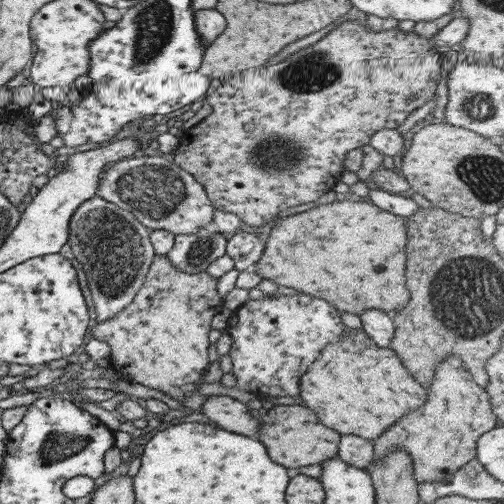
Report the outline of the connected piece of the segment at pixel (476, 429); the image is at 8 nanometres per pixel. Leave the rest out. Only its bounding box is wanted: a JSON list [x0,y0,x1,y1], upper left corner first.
[372,358,497,482]

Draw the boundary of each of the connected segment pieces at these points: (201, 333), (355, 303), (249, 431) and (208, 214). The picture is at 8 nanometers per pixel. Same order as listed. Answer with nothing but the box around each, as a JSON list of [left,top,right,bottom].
[[92,254,223,403],[252,198,409,314],[201,396,260,438],[95,155,214,235]]

